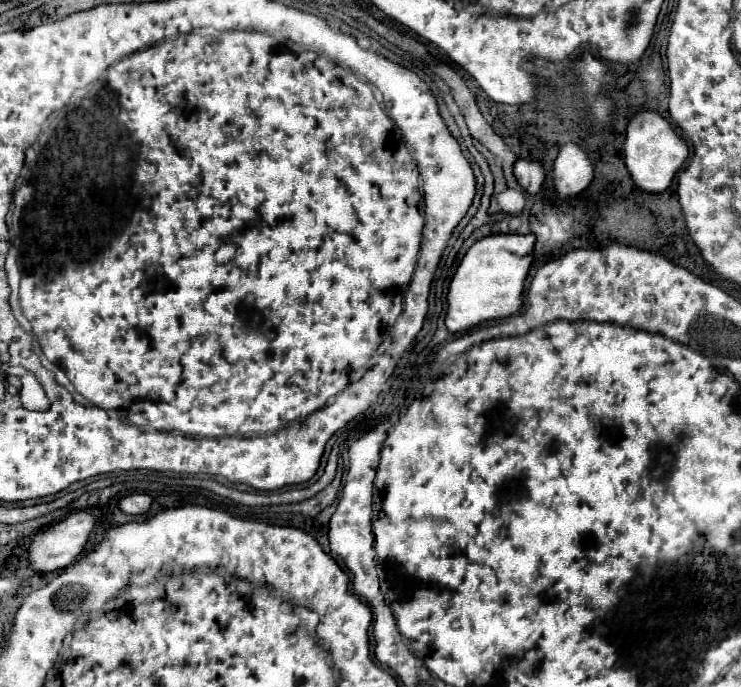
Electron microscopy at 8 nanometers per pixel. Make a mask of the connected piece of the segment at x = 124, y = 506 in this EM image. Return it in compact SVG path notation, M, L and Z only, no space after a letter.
M133 493L133 495L123 497L119 501L119 507L121 507L121 511L131 513L131 515L145 515L145 513L149 513L151 503L153 503L153 497L145 495L145 493Z

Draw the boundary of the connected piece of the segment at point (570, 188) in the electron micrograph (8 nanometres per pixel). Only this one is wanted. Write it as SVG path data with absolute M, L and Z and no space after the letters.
M565 143L553 165L553 183L561 197L581 193L595 177L595 165L589 153L577 143Z

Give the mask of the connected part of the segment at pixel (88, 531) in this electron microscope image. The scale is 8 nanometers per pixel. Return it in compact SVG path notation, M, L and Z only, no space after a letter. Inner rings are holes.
M73 511L69 517L65 517L63 521L59 521L57 525L39 531L33 537L33 543L29 547L29 557L31 557L31 565L39 571L55 571L55 569L65 569L69 565L73 565L79 555L85 551L87 541L91 539L93 531L97 525L97 517L89 511Z

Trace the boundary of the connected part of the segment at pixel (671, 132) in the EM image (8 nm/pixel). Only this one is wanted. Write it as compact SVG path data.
M639 111L627 123L625 131L625 167L629 169L635 185L649 193L661 193L671 185L671 179L681 169L689 155L687 143L677 135L671 123L657 111Z

